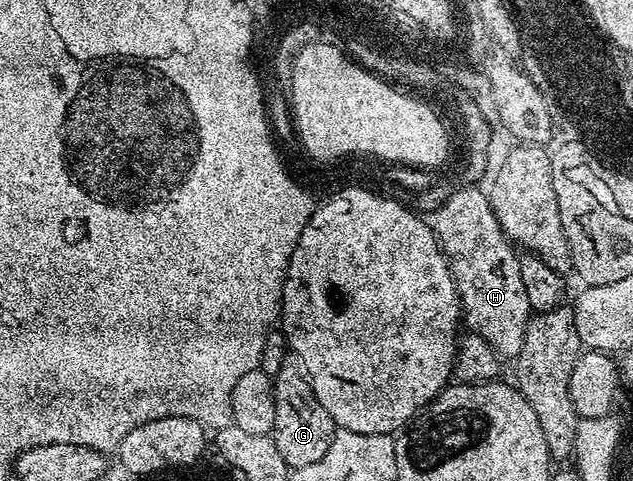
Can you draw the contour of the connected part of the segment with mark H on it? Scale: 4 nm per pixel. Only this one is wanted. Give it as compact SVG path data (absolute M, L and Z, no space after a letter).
M477 185L462 186L453 195L443 200L440 207L431 214L431 226L441 252L449 263L457 292L461 298L464 326L469 326L466 328L472 334L483 337L487 345L497 350L498 356L516 357L519 349L523 349L523 337L531 318L531 308L527 301L527 293L523 293L523 273L518 252L514 244L510 243L503 233L489 204L488 194Z

